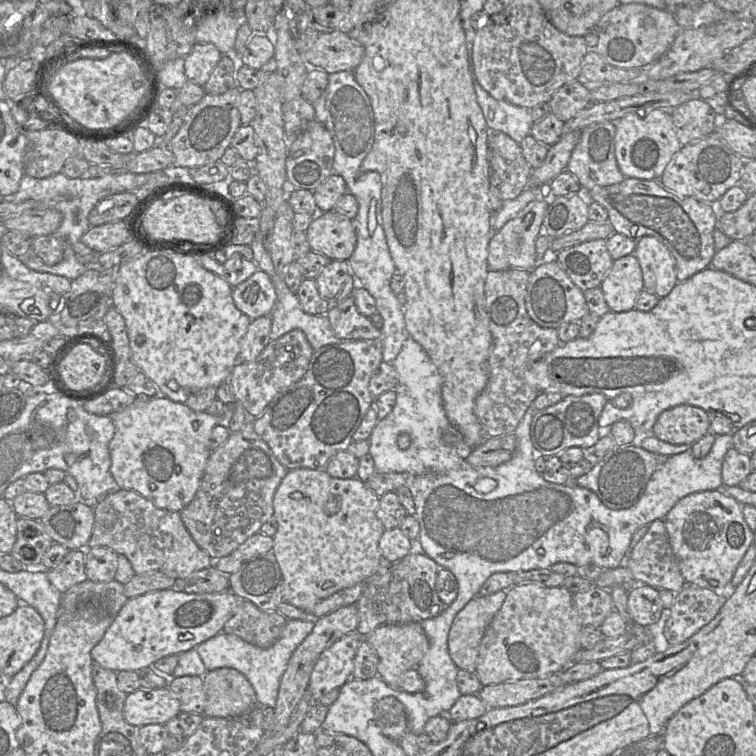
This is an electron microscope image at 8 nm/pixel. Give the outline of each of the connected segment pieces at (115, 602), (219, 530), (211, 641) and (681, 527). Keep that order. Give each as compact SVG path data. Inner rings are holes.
M86 579L62 593L60 613L72 612L83 606L93 606L102 609L111 617L116 617L127 600L124 584L114 579L110 582Z
M248 419L240 431L230 433L226 442L212 451L194 499L180 512L182 522L193 540L214 561L231 554L273 517L273 497L288 472L266 442L256 434L253 420Z
M288 619L280 638L268 648L259 648L240 637L220 632L197 645L194 649L200 655L207 671L218 668L234 668L242 673L252 685L258 704L262 707L274 707L278 697L281 677L288 661L298 645L310 634L314 620Z
M722 489L694 492L683 497L673 506L673 508L667 513L663 520L668 533L670 545L672 547L675 557L677 558L681 574L685 579L686 583L688 585L697 585L702 588L708 588L713 592L715 587L723 587L727 583L731 582L735 570L737 569L737 566L743 559L746 551L748 550L748 548L754 540L754 534L743 517L742 505L733 497L725 494L725 492Z

